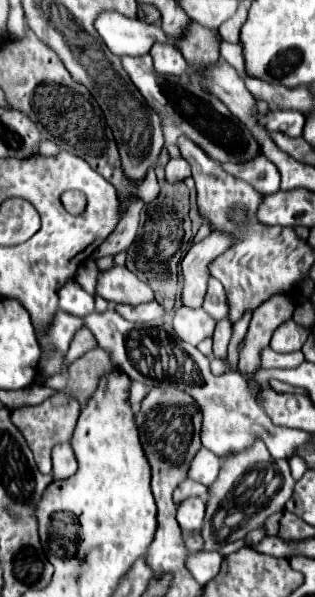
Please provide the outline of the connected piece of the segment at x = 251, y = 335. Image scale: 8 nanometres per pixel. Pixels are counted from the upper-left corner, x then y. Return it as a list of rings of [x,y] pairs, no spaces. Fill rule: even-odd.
[[[275,294],[253,312],[249,332],[245,336],[245,346],[239,352],[241,372],[253,374],[259,368],[257,360],[259,360],[261,348],[269,344],[273,330],[291,318],[293,310],[295,310],[295,302],[289,296]]]

